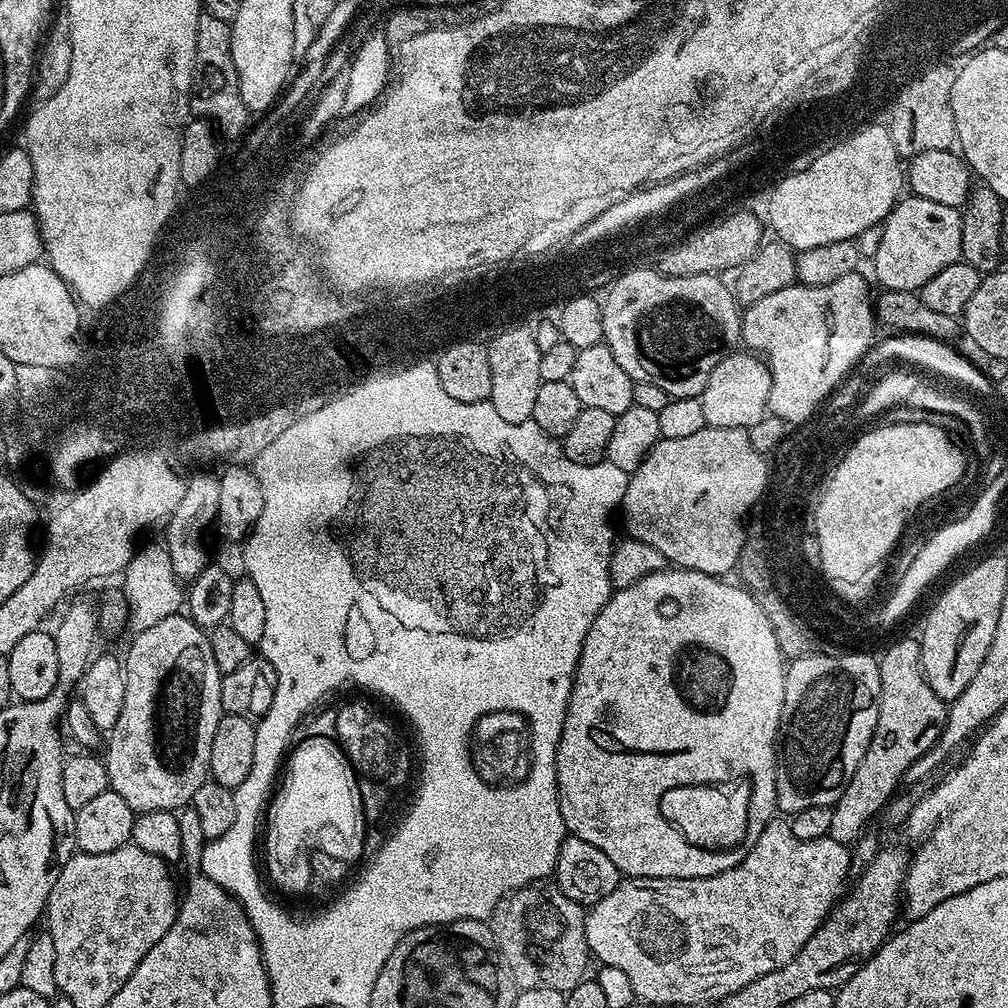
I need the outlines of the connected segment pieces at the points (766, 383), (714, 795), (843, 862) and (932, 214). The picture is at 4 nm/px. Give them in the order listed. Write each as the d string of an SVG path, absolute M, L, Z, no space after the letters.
M751 350L731 352L710 374L700 396L702 410L706 414L706 425L709 428L742 428L754 426L763 416L769 415L768 399L772 375L767 363Z
M747 779L722 784L687 784L666 790L660 799L660 812L699 848L732 848L745 843L748 834L751 783Z
M774 818L766 826L766 830L762 830L762 834L758 834L758 842L751 844L747 851L745 851L742 862L738 862L738 866L730 866L730 870L722 870L722 874L714 874L710 878L638 878L634 876L621 879L620 884L614 886L614 890L610 890L610 894L606 894L606 898L602 898L598 903L591 905L591 907L587 909L584 921L586 922L586 942L588 943L588 951L595 959L596 956L600 959L599 963L601 965L615 966L617 970L623 970L623 972L629 976L630 986L634 986L634 994L636 995L637 1001L643 1002L643 1000L645 1000L648 1004L704 1004L707 1000L716 1000L716 1002L720 1002L734 990L742 990L742 986L754 982L754 978L762 978L762 974L770 974L770 970L778 970L778 966L786 966L786 962L790 962L790 958L794 958L794 954L798 954L798 950L802 950L802 946L806 946L806 942L810 942L812 935L817 932L821 924L824 923L824 919L837 903L838 897L845 891L846 883L844 884L844 879L847 878L851 868L852 852L850 851L849 845L843 844L842 842L834 842L828 835L818 838L817 840L794 838L794 830L792 829L791 823L784 821L783 824L780 818Z
M905 195L882 221L882 243L874 257L879 287L889 292L916 292L930 282L938 270L946 270L946 266L957 263L961 259L961 250L961 209L942 206L942 202L930 202L930 198Z

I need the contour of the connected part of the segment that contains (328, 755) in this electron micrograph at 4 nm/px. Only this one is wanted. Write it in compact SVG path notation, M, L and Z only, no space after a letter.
M308 736L305 740L295 741L294 747L287 753L278 787L271 797L270 807L266 812L266 832L268 828L266 876L288 896L304 896L307 892L320 892L323 888L334 887L359 862L360 855L364 852L366 796L364 792L360 793L358 769L344 752L340 741L329 736Z

